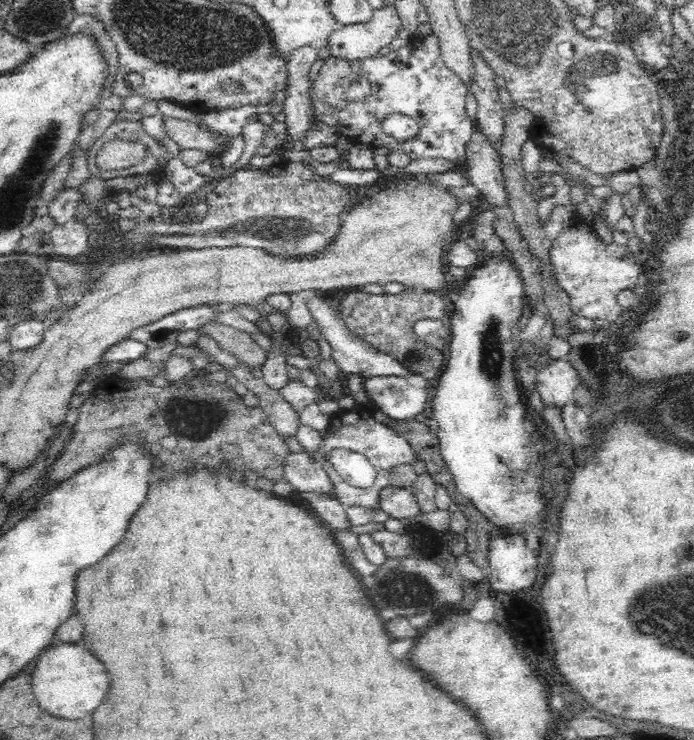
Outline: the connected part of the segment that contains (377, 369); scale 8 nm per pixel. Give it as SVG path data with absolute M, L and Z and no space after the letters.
M323 294L310 298L307 302L308 311L312 312L312 316L316 324L318 324L324 336L328 339L332 346L331 356L336 364L346 373L356 373L365 378L374 378L376 376L401 376L404 378L412 378L412 376L420 376L420 371L416 371L395 356L385 352L380 352L366 344L360 338L356 338L344 325L340 319L338 312L332 309L330 304L326 302Z

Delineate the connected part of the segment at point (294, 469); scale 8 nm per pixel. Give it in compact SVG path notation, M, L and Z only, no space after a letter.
M307 452L288 456L283 476L296 488L296 493L322 493L336 499L336 484Z

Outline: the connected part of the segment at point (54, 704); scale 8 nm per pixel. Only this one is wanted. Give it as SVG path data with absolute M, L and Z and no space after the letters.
M56 642L40 654L31 675L33 695L39 705L52 716L78 720L92 712L106 694L108 674L104 666L80 644Z

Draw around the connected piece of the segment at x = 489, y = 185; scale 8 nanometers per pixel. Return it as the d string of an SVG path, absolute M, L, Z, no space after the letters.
M474 127L466 144L466 157L471 184L478 188L492 206L506 204L506 190L502 179L501 155L488 134Z

